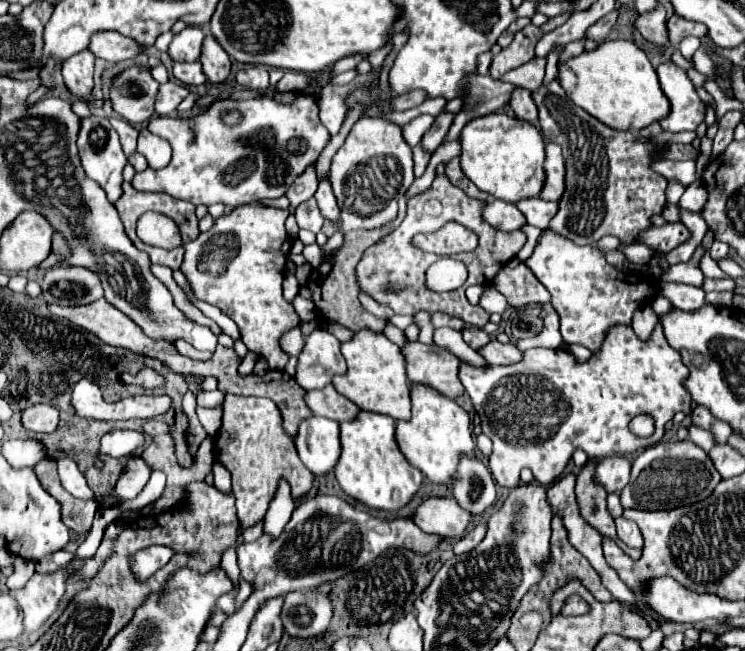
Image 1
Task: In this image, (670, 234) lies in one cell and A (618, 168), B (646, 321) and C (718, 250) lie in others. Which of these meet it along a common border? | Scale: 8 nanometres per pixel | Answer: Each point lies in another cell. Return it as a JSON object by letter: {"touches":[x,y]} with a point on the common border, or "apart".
{"A":{"touches":[643,231]},"B":"apart","C":"apart"}

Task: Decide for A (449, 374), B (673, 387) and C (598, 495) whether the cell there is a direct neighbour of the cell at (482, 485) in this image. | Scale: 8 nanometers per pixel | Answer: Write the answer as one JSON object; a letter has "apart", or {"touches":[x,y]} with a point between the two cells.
{"A":"apart","B":{"touches":[492,476]},"C":"apart"}

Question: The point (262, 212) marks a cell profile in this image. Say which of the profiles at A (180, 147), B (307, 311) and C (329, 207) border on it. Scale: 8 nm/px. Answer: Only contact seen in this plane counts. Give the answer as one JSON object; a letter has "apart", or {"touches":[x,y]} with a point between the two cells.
{"A":{"touches":[243,204]},"B":{"touches":[295,312]},"C":"apart"}

